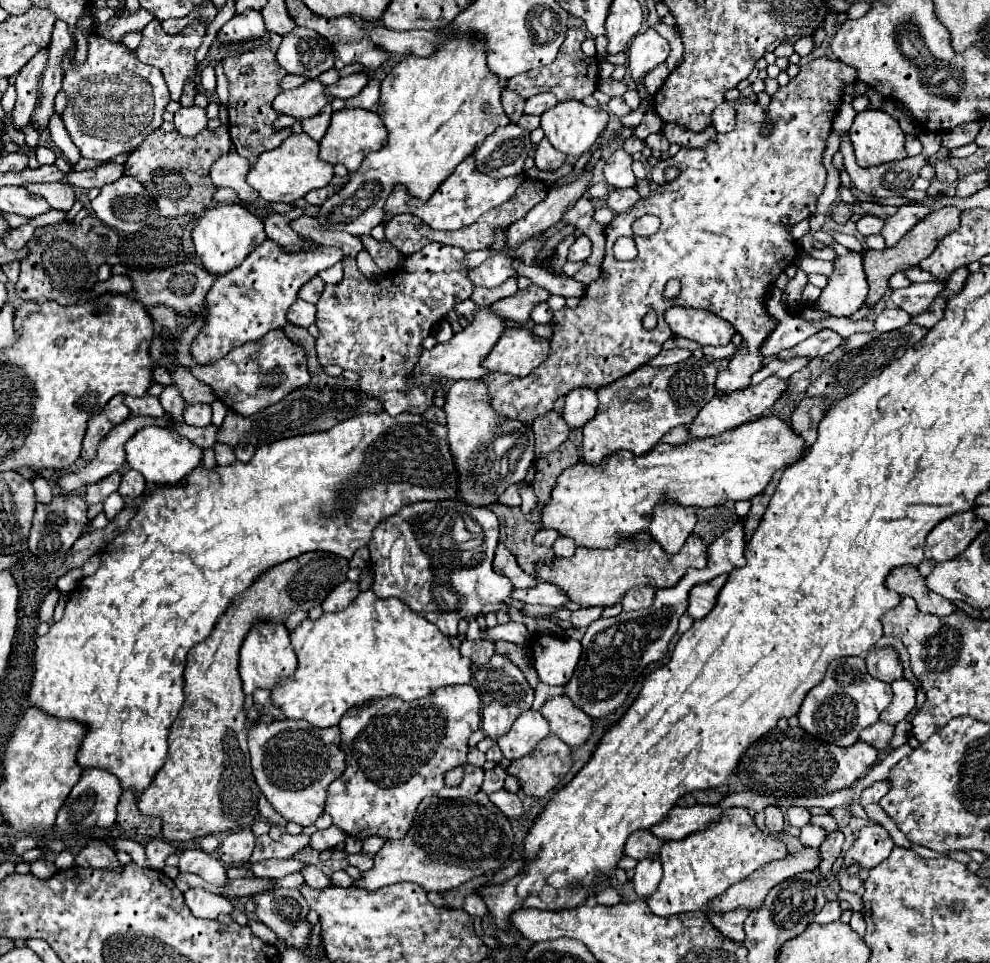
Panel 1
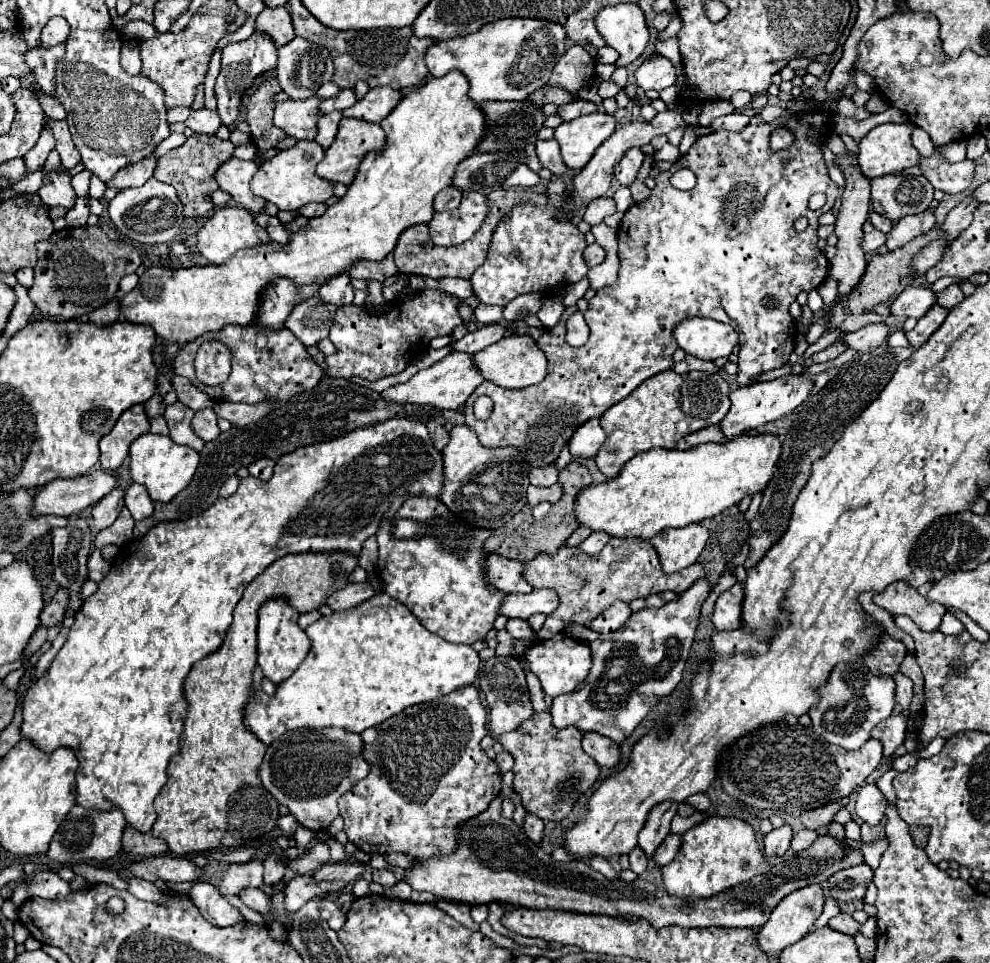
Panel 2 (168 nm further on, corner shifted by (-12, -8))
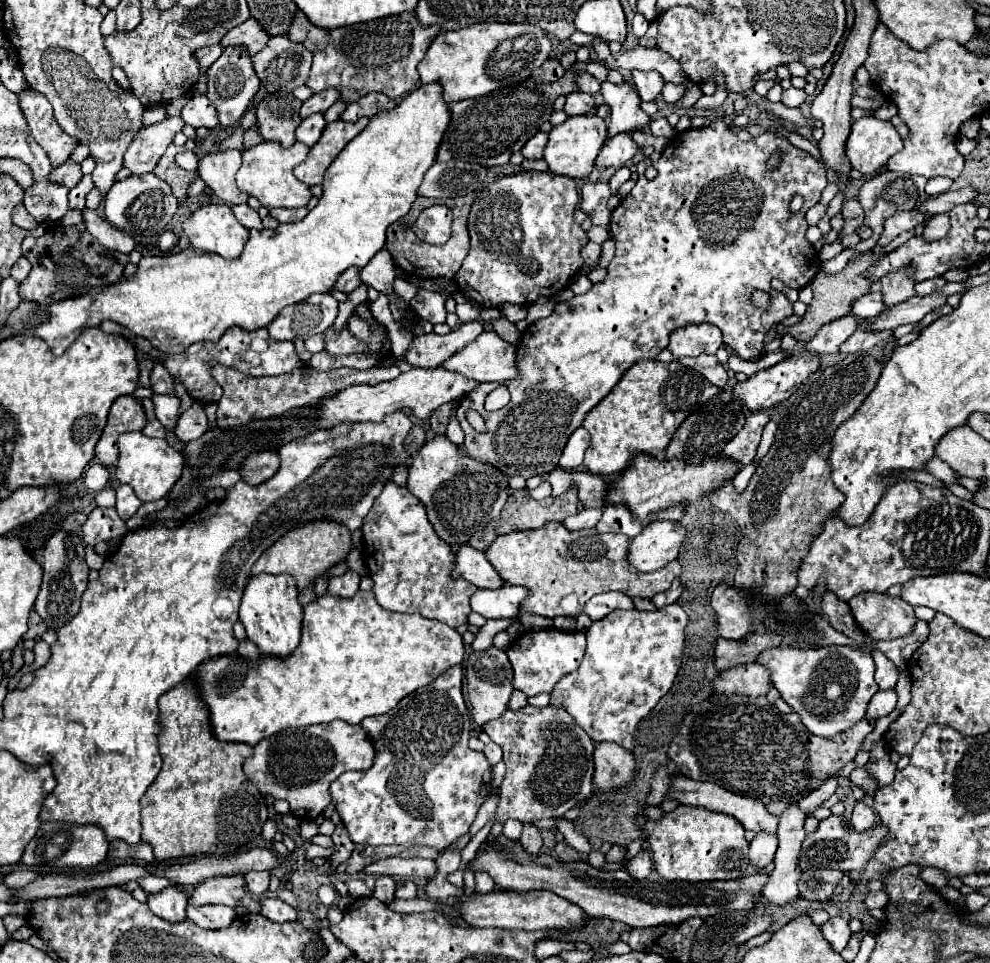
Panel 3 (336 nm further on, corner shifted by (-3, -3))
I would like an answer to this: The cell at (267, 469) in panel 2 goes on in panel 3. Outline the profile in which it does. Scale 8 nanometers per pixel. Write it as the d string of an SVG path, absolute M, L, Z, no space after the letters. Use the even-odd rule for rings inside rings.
M257 450L245 458L245 462L239 468L239 474L247 484L261 484L277 472L277 466L279 466L279 458L275 452Z

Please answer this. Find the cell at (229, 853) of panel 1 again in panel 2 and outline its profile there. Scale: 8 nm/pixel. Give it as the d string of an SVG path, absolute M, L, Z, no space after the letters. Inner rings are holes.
M250 859L248 863L232 863L232 865L228 865L226 875L218 883L218 891L222 895L238 895L246 887L262 887L262 884L262 861Z

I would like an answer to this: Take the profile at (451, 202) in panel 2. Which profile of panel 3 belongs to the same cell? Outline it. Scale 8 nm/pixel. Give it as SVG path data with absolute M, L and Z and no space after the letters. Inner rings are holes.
M477 192L473 194L467 194L467 196L459 196L459 198L449 198L449 200L432 199L418 196L417 200L413 203L411 212L397 220L393 226L389 226L387 230L387 242L385 242L385 248L389 250L389 254L393 256L395 264L411 274L411 276L419 276L419 278L453 278L457 274L457 270L461 268L465 256L469 254L469 230L467 230L467 218L469 218L469 210L471 210L471 204L477 200ZM440 204L449 206L455 210L455 224L453 224L453 234L451 234L451 240L441 244L441 246L433 246L433 244L425 244L422 240L419 240L413 232L413 224L415 220L419 218L421 212L429 208L429 206Z

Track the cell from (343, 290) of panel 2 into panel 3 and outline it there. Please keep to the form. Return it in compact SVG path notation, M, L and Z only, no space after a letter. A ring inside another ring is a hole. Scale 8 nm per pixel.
M349 268L349 270L345 270L345 274L341 274L335 280L335 286L329 288L329 292L339 290L339 292L345 292L345 294L351 294L359 284L361 284L361 280L359 280L359 274L357 274L357 268Z

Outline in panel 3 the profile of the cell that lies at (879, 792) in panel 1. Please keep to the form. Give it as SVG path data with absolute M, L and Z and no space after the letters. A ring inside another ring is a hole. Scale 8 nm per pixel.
M857 800L855 806L853 806L851 826L855 830L859 830L859 832L865 832L865 830L869 830L869 828L875 826L875 812L863 800Z

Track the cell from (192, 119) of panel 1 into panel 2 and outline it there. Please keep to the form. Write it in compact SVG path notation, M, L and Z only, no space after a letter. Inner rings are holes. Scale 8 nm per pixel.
M202 107L202 109L190 113L190 117L186 119L186 125L188 125L194 133L214 135L214 133L220 129L222 121L218 119L218 113L216 113L216 111Z

